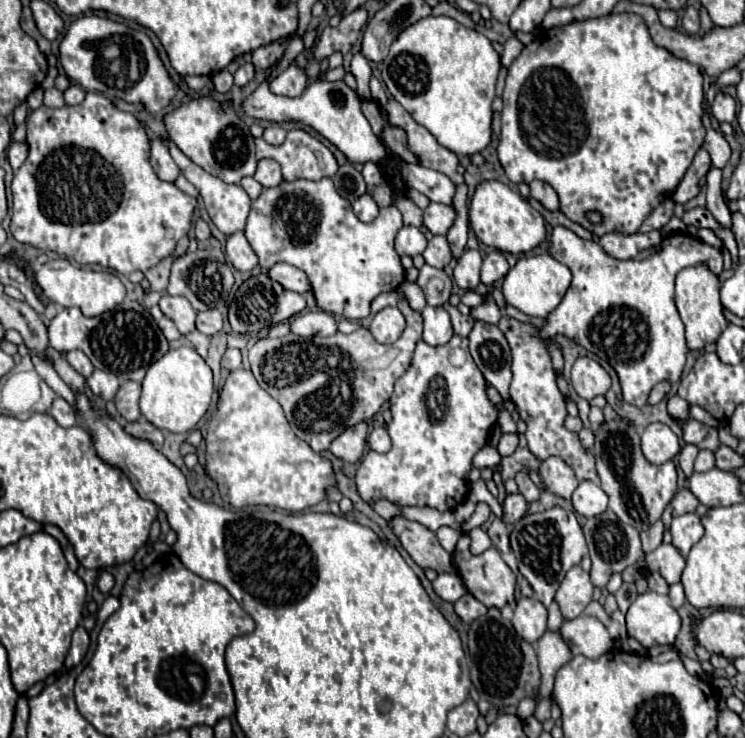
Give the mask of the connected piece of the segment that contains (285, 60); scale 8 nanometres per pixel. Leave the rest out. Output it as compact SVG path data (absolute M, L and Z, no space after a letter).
M294 37L286 47L284 55L278 62L278 67L273 70L271 78L275 78L280 73L285 71L296 59L296 57L305 50L303 41L299 37Z

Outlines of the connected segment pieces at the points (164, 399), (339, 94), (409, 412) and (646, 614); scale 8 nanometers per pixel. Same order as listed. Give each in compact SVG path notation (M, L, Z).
M192 347L170 349L162 359L150 365L142 381L140 411L152 425L156 425L162 431L186 433L192 431L194 425L208 411L213 387L212 371L206 365L206 361L196 353L196 349Z
M269 81L260 83L260 87L242 103L242 109L248 117L254 119L266 119L266 121L302 121L310 127L314 127L322 137L326 137L330 143L334 143L352 163L366 163L374 161L378 163L384 159L386 151L382 149L380 139L372 133L370 123L360 111L360 97L356 91L352 91L344 81L314 81L300 97L282 97L274 95L270 91Z
M454 335L446 345L440 347L430 347L424 341L418 341L412 363L396 381L394 393L390 397L392 423L388 425L388 435L392 439L392 449L388 453L370 451L364 455L354 477L360 497L366 503L388 499L392 503L434 507L438 511L452 511L458 507L470 493L468 475L472 469L472 459L486 445L490 429L498 419L498 407L490 401L486 389L488 383L468 353L466 337Z
M648 591L644 595L638 595L636 601L630 605L626 613L626 628L630 637L638 639L644 647L656 647L656 645L668 645L674 643L678 631L680 631L680 617L676 609L668 603L668 595L660 595L654 591Z

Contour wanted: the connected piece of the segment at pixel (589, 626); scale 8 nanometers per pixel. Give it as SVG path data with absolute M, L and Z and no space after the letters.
M576 617L564 621L560 635L570 645L572 653L586 655L588 659L598 659L614 647L614 639L610 637L608 629L594 617Z

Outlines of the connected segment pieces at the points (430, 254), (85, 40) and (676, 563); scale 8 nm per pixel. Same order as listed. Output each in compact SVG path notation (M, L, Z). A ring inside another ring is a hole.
M434 235L428 241L428 247L426 247L426 251L422 255L424 255L424 259L426 259L428 265L438 267L438 269L444 269L452 261L446 237L438 237L438 235Z
M96 15L80 17L70 25L60 43L60 63L66 75L86 91L98 91L126 103L142 101L150 113L158 113L168 107L170 99L178 91L178 85L170 79L144 31Z
M662 543L656 551L652 551L648 559L648 567L660 571L660 575L668 583L680 581L684 565L686 565L686 557L674 545L666 545L666 543Z

